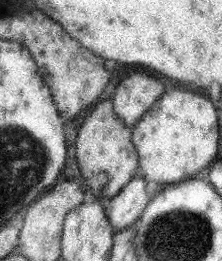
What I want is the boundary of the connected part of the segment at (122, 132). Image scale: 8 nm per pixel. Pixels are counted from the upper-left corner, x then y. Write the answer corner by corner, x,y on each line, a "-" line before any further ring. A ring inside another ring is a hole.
109,99
95,105
95,109
90,108
81,125
83,127
79,127
75,150
77,165
85,180
83,183
90,189
91,198
107,201
129,183
137,169
137,153
132,145
131,131
121,121

